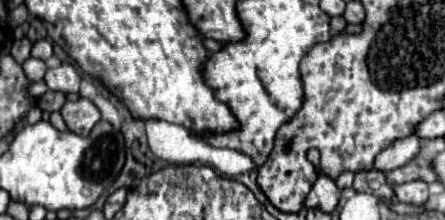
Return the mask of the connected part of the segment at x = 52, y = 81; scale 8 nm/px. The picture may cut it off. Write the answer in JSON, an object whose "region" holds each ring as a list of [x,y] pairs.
{"region":[[[63,62],[57,68],[49,68],[45,74],[45,84],[49,86],[49,90],[57,90],[65,94],[79,92],[79,82],[81,82],[81,76],[77,68],[67,62]]]}

